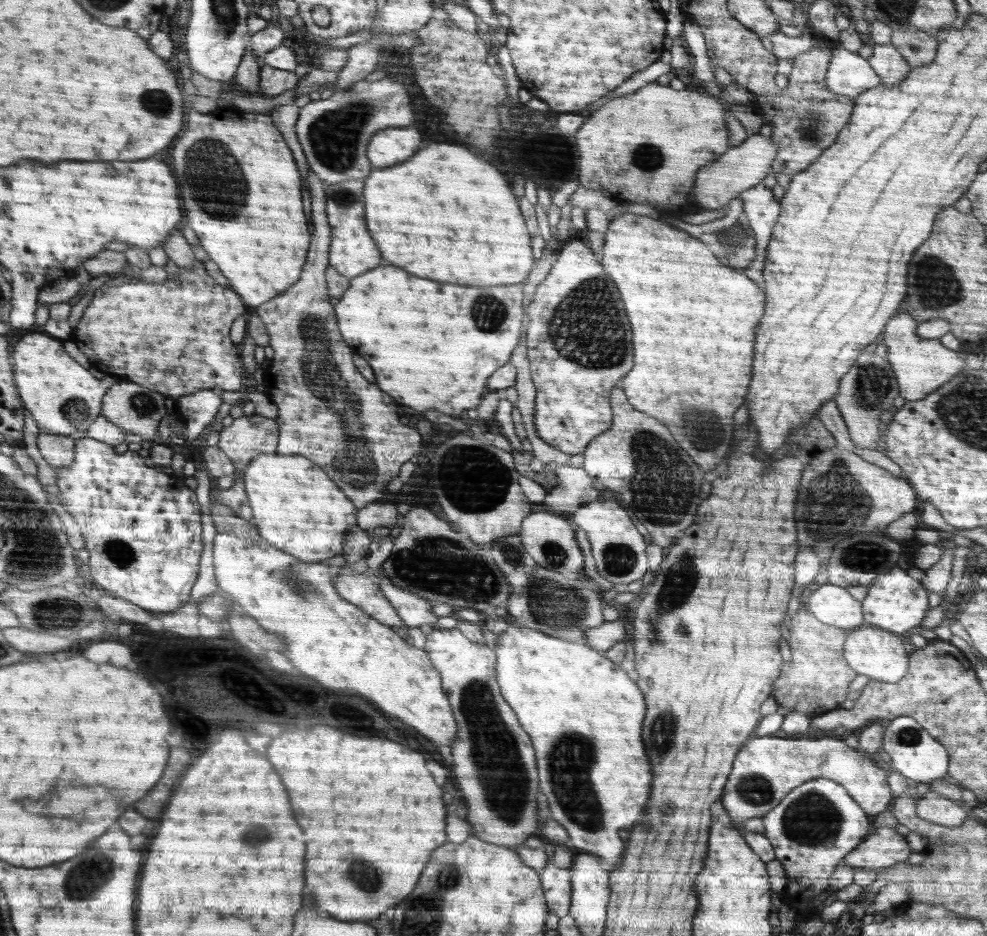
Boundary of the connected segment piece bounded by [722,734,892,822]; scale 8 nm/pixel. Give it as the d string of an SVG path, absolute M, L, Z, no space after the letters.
M775 734L756 736L746 742L746 750L742 750L738 762L734 762L734 774L730 774L730 786L726 786L726 798L722 798L722 804L736 822L762 818L791 790L820 777L834 779L845 786L870 817L885 813L888 802L892 802L884 770L874 766L874 762L862 752L842 746L834 736L796 740Z

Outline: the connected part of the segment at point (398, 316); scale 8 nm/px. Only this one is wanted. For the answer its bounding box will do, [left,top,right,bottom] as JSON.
[337,266,524,416]

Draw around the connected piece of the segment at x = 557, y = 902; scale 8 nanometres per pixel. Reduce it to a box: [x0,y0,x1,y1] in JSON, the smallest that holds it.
[542,859,572,918]

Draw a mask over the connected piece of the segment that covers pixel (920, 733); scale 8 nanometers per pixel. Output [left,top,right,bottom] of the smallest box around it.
[884,716,949,786]

